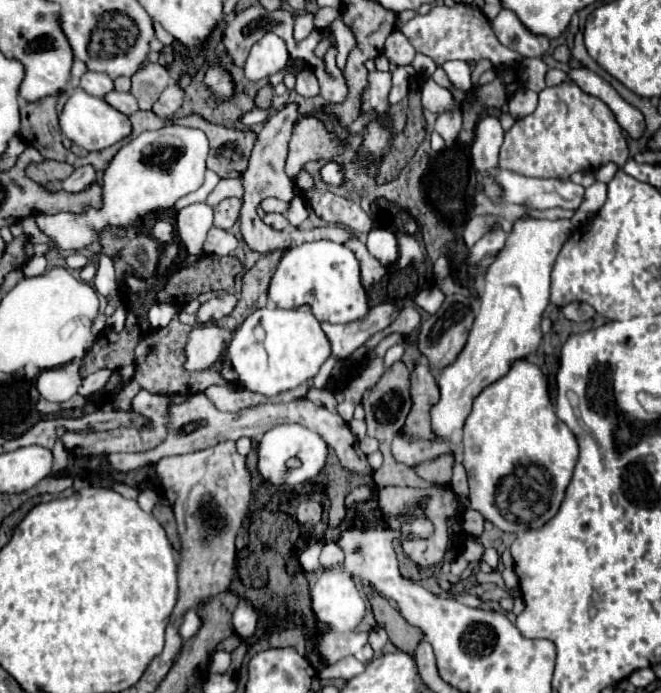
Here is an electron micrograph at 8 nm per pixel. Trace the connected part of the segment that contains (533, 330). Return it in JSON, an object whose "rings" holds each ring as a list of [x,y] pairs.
{"rings":[[[523,215],[517,221],[513,221],[513,229],[507,235],[505,247],[495,255],[493,263],[487,267],[483,279],[483,295],[481,295],[481,309],[473,321],[473,327],[469,331],[469,339],[461,351],[461,355],[457,355],[457,359],[443,369],[441,379],[439,379],[439,389],[441,389],[441,401],[431,409],[431,425],[433,431],[439,439],[447,439],[453,431],[461,429],[473,399],[489,385],[495,383],[497,379],[501,379],[509,367],[517,361],[517,359],[527,359],[531,353],[537,351],[539,343],[541,343],[541,315],[549,305],[549,285],[551,285],[551,271],[555,265],[555,259],[561,251],[561,247],[565,245],[565,241],[569,239],[573,231],[573,223],[569,219],[535,219],[531,215]]]}

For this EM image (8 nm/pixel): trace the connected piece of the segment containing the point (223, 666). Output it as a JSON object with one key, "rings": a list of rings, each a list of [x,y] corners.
{"rings":[[[217,651],[213,657],[211,657],[211,671],[213,673],[225,673],[229,669],[229,663],[231,663],[231,653],[227,651]]]}

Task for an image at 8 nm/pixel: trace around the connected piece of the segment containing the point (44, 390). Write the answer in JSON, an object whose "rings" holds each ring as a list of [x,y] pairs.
{"rings":[[[81,359],[65,365],[63,369],[49,369],[37,377],[37,389],[47,401],[67,401],[77,393],[79,387]]]}

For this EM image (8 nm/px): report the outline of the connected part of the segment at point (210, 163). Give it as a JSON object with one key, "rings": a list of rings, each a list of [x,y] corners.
{"rings":[[[191,113],[187,119],[179,119],[179,123],[203,127],[211,141],[211,151],[207,159],[207,169],[217,171],[219,177],[227,179],[241,179],[247,171],[247,157],[251,155],[251,149],[257,141],[257,135],[251,129],[235,129],[235,127],[223,127],[207,121],[205,117]]]}

